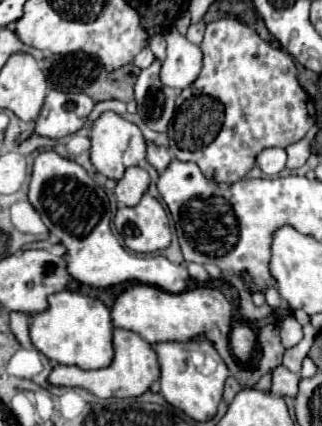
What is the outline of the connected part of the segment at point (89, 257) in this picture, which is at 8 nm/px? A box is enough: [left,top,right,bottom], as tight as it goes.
[28,151,190,293]

